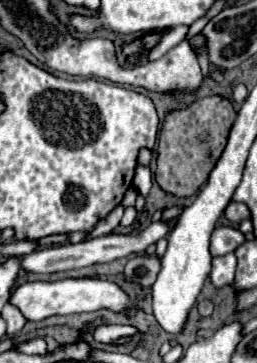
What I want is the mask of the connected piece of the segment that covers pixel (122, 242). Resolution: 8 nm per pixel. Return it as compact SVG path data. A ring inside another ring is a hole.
M157 220L151 222L143 232L139 234L129 234L129 236L101 236L101 238L93 238L87 242L79 242L79 244L61 244L61 246L47 246L47 248L37 248L33 254L21 256L21 266L27 272L35 272L35 274L47 274L47 272L61 272L61 270L75 270L75 268L85 268L91 264L99 264L99 262L113 262L117 258L125 258L129 254L137 254L137 252L145 252L147 246L155 244L161 238L167 238L169 232L173 230L171 220Z

